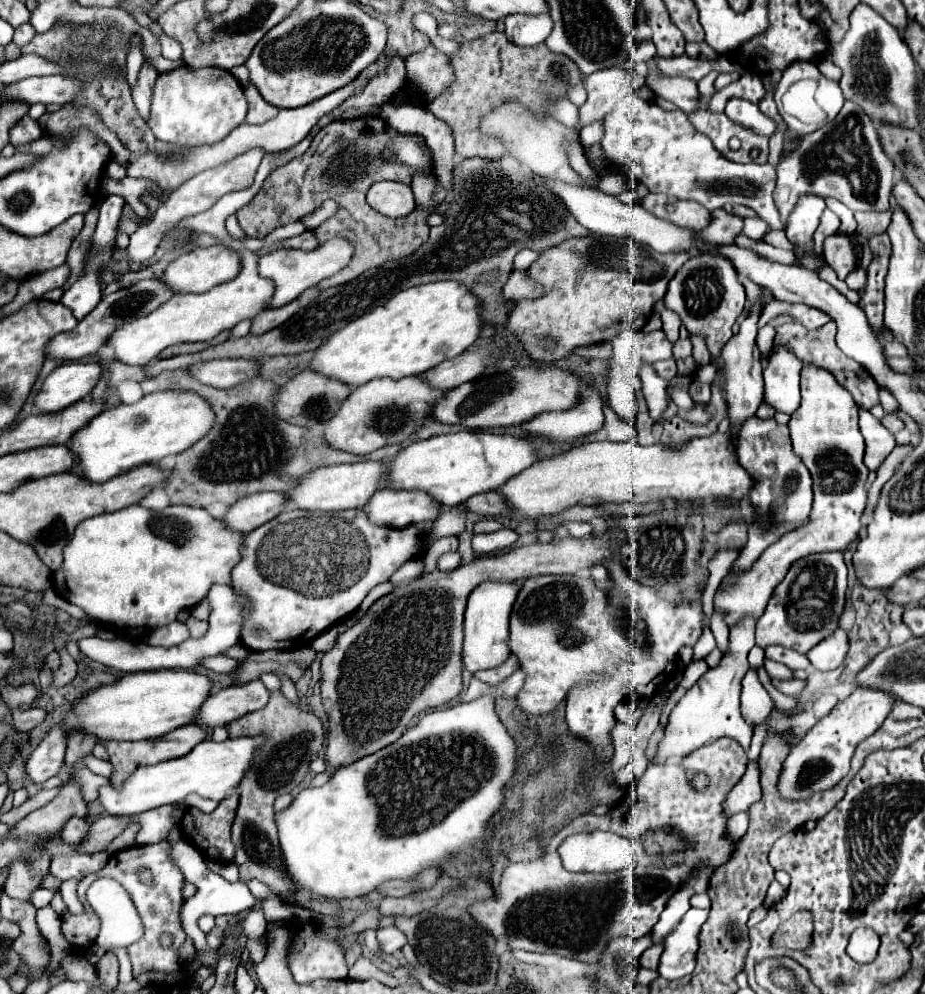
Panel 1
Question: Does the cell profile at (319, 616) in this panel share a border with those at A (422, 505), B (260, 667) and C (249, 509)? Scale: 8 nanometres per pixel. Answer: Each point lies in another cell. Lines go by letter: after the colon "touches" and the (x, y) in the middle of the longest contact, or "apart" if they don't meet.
A: touches (385, 526)
B: touches (279, 649)
C: touches (267, 521)

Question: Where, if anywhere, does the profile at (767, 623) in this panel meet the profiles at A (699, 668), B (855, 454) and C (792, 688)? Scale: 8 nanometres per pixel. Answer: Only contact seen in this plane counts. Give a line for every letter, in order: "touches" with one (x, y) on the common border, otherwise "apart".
A: apart
B: touches (787, 573)
C: apart

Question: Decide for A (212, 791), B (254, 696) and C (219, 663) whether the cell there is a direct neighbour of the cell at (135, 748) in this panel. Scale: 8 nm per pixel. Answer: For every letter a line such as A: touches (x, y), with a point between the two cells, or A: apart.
A: touches (156, 764)
B: touches (200, 725)
C: apart

